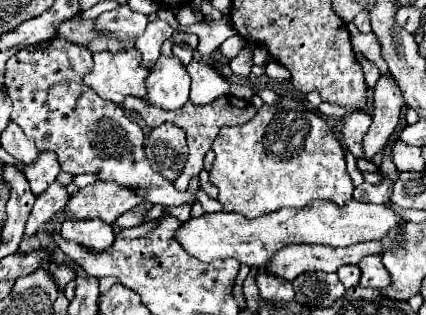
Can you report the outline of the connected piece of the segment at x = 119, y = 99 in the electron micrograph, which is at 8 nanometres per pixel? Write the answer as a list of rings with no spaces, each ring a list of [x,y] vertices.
[[[132,48],[120,54],[94,54],[94,68],[90,74],[86,74],[84,82],[100,98],[116,104],[122,104],[126,96],[134,96],[148,102],[144,90],[144,78],[148,78],[148,74],[150,68],[142,66],[140,52]]]

